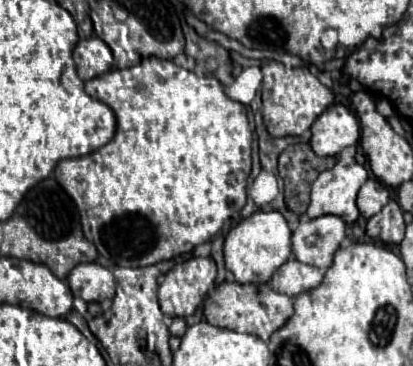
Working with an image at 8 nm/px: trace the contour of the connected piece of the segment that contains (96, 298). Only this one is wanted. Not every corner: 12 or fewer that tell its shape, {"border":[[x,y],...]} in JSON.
{"border":[[97,262],[77,264],[67,280],[85,302],[113,298],[113,274]]}

